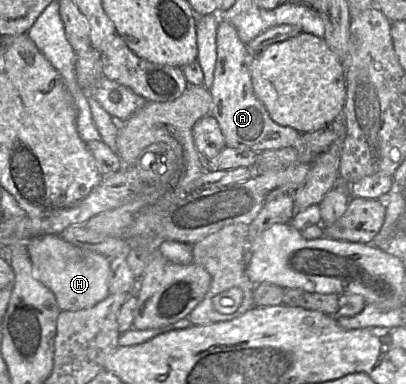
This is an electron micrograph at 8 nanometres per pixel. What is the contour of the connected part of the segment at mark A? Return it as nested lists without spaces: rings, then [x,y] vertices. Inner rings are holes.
[[[225,20],[218,23],[216,47],[214,79],[209,89],[212,96],[210,114],[218,121],[226,146],[232,148],[247,146],[257,153],[283,147],[301,149],[302,133],[274,122],[255,95],[251,81],[255,55],[252,55],[246,44],[240,40],[236,28]]]

